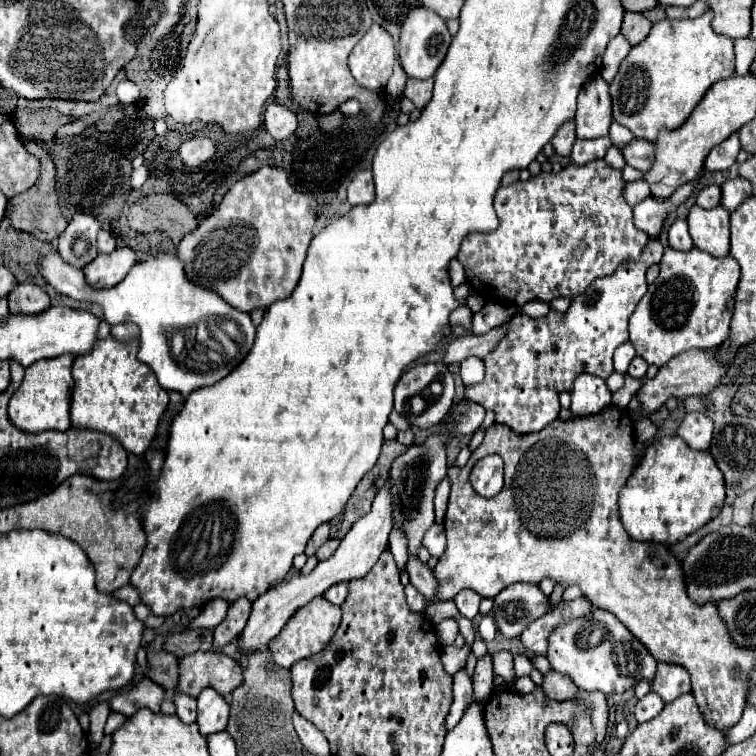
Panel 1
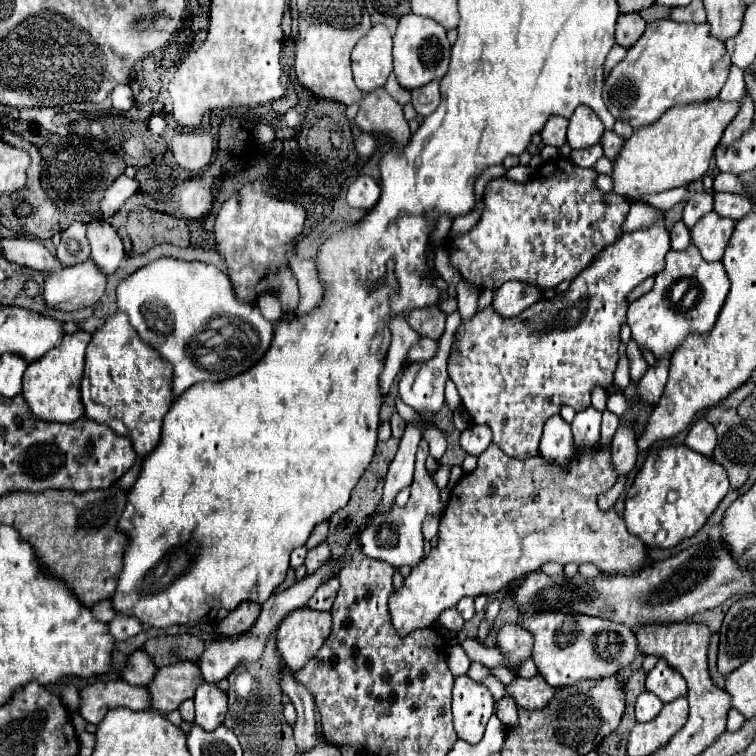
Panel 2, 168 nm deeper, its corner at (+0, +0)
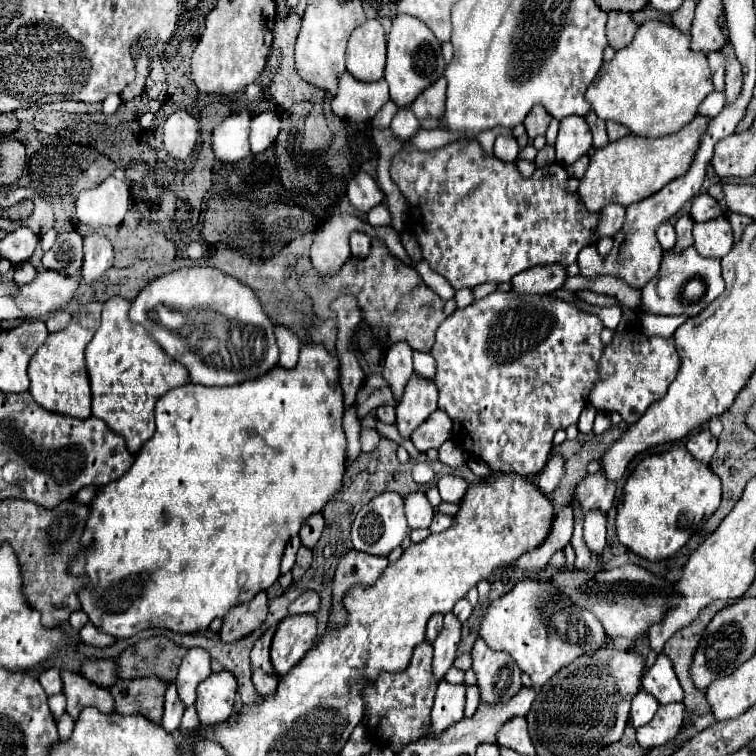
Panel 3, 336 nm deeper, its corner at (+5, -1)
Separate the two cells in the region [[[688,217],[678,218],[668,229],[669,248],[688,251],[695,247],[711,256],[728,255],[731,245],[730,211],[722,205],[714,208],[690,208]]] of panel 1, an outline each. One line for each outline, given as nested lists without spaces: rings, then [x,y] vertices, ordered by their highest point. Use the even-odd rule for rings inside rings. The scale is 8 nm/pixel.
[[[722,205],[714,208],[690,208],[685,219],[694,247],[708,252],[711,256],[728,255],[731,245],[730,211]]]
[[[678,218],[668,229],[669,248],[688,251],[694,247],[685,218]]]

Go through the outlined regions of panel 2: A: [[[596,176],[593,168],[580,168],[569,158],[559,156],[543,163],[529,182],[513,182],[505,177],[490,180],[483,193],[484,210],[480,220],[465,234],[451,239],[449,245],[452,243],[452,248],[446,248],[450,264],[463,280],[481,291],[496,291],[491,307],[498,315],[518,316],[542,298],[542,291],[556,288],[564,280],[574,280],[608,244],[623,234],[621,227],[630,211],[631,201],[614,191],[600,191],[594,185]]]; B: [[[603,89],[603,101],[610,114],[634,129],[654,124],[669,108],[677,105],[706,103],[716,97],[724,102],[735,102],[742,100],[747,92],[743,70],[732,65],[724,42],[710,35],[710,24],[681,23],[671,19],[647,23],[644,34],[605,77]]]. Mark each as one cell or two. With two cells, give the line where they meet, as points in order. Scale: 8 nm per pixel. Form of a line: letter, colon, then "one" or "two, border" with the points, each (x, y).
A: two, border (494, 290), (504, 282), (516, 279), (520, 282), (530, 283), (541, 291)
B: two, border (732, 65), (725, 81), (717, 97)

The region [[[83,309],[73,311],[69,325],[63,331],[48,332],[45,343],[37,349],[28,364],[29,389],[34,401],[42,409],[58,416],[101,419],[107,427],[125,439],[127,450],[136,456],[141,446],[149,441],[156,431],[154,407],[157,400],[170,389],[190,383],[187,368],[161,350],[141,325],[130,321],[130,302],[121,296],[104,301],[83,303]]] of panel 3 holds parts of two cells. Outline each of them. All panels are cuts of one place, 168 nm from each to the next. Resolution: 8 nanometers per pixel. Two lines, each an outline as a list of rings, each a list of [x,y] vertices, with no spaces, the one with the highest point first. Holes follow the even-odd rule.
[[[121,296],[102,301],[101,323],[86,346],[84,356],[91,388],[92,417],[101,419],[113,433],[121,435],[125,439],[127,450],[136,456],[141,446],[155,434],[154,407],[157,400],[170,389],[186,385],[190,381],[187,368],[165,354],[143,326],[130,321],[129,306],[129,300]]]
[[[102,301],[83,303],[82,306],[79,313],[73,311],[72,319],[63,331],[48,332],[45,343],[33,354],[27,369],[30,381],[28,392],[41,408],[78,420],[92,416],[91,388],[84,354],[99,329]]]

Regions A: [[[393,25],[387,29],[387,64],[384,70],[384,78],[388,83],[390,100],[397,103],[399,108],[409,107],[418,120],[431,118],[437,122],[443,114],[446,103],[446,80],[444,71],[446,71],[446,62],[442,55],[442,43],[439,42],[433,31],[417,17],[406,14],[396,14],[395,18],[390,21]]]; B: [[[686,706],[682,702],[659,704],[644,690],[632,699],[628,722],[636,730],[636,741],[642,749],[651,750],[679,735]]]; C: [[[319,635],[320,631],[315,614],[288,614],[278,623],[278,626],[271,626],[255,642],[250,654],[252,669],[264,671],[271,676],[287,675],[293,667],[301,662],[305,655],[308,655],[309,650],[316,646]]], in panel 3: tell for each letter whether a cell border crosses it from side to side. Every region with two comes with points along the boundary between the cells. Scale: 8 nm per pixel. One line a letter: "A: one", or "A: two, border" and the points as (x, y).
A: two, border (443, 76), (430, 83), (408, 106)
B: two, border (660, 704), (652, 718), (635, 729)
C: two, border (276, 626), (269, 648), (270, 663), (275, 674)

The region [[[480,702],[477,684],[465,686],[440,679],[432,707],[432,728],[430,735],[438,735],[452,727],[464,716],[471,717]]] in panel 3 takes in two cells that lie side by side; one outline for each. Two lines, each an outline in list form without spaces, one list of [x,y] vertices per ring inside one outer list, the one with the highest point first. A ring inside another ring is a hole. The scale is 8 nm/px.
[[[440,679],[432,707],[430,735],[438,735],[464,718],[466,686]]]
[[[477,684],[466,687],[466,705],[464,716],[471,717],[475,713],[480,702],[480,689]]]

